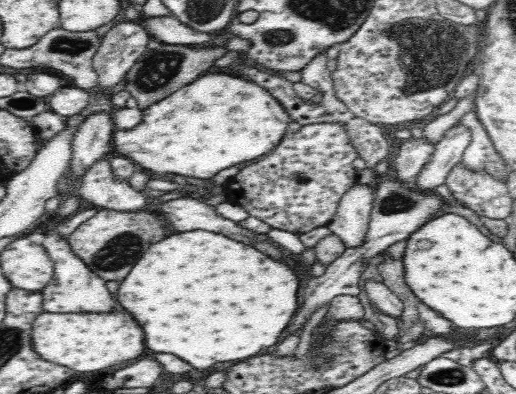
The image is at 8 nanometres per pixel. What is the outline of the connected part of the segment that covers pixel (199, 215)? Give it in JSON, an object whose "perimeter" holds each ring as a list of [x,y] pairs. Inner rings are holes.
{"perimeter":[[[197,195],[186,196],[186,198],[174,198],[170,202],[162,204],[162,214],[170,220],[170,224],[178,232],[186,230],[208,230],[208,232],[220,232],[240,242],[250,242],[248,232],[240,226],[236,226],[232,220],[220,218],[214,214],[214,208],[202,204]],[[198,200],[198,202],[196,202]]]}

